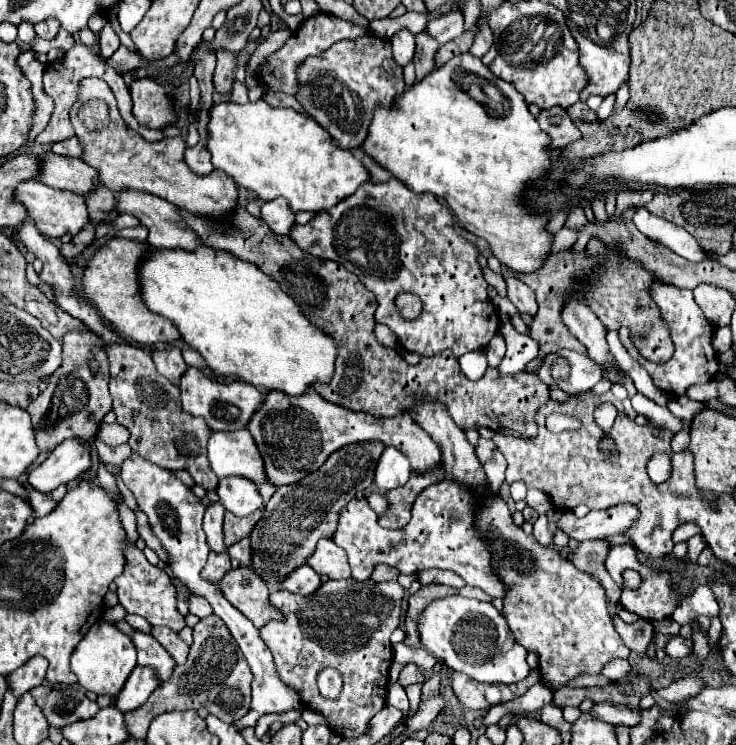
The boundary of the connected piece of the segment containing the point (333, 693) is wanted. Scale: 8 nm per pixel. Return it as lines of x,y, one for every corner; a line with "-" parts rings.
331,667
323,668
319,672
319,690
325,698
337,698
337,694
341,692
341,674
337,674
337,670
333,670

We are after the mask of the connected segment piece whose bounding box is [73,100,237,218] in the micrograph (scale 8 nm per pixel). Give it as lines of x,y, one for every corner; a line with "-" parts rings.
117,100
115,106
109,106
109,116
111,122
101,132
89,132
81,122
73,122
75,136
85,150
85,162
101,174
101,184
105,184
109,190
119,192
131,188
149,192
175,204
177,208
213,218
221,218
221,214
225,218
233,210
233,206
237,206
237,186
223,170
213,170
207,176
199,176
189,170
183,160
185,140
181,136
163,138
161,142
147,142
137,132
127,128
119,114

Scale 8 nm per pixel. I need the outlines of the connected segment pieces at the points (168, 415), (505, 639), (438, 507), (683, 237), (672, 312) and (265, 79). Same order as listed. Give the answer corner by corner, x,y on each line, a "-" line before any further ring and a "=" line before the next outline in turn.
105,342
103,346
109,360
109,392
113,398
113,412
117,416
117,424
131,432
129,446
133,452
161,468
187,470
195,484
205,490
215,490
217,476
207,462
207,438
211,430
205,426
205,420
181,410
179,388
157,374
147,350
119,342
=
463,596
437,598
421,612
419,636
421,646
427,652
443,660
449,668
463,672
479,682
513,684
529,674
525,648
517,644
513,634
507,630
507,620
491,602
469,600
=
445,478
443,482
425,488
417,496
407,526
399,530
385,530
379,526
377,514
371,510
367,498
353,498
339,514
333,542
347,552
353,578
359,582
369,580
377,564
393,566
401,574
417,574
427,568
441,568
457,572
469,586
481,588
491,598
501,598
505,590
491,572
489,552
473,528
473,508
473,494
455,480
=
637,208
633,216
633,224
639,232
649,236
651,240
659,240
661,244
673,248
679,256
689,260
705,260
705,252
699,248
697,240
681,226
667,222
655,214
651,214
647,208
=
655,280
651,290
649,290
651,302
659,308
661,312
661,320
667,324
669,332
671,332
671,340
675,344
675,354
671,356
671,360
663,362
663,364
655,364
649,360
643,360
643,356
637,352
627,327
619,329
619,338
625,346
625,350
629,352
629,356
633,360
637,360
653,378
653,384
657,388
661,388
667,394
677,394
683,396
685,390
691,384
705,384
711,380
711,374
715,374
719,370
719,356
711,346
711,338
713,338
713,324
705,318
703,310
699,308
699,304
693,298
693,290
681,290
673,284
665,284
661,280
=
317,14
317,16
311,16
309,20
305,20
293,34
291,38
285,42
283,48
279,48
277,52
273,52
259,68
259,80
263,84
267,84
269,88
273,90
279,90
279,92
285,92
285,94
295,94
297,92
297,66
307,58
307,56
315,56
315,54
321,54
323,50
327,50
329,46
333,46
335,42
339,40
353,40
357,36
365,34
363,28
359,26
353,26
337,16
329,16
329,14

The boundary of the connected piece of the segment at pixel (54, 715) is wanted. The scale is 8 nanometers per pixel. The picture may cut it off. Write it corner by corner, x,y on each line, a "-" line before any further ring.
41,684
29,694
35,698
51,728
61,728
77,720
93,718
99,712
99,704
89,700
81,688
57,688
51,684

